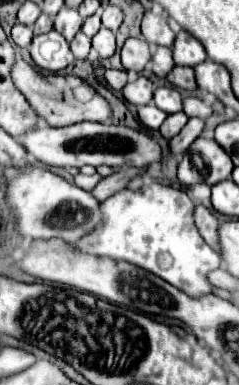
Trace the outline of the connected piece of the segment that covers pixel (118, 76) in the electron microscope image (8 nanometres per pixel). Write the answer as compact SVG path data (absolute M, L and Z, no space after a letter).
M106 70L106 72L104 72L104 78L106 78L106 82L108 82L114 90L122 90L122 88L126 86L126 82L128 82L126 70Z

